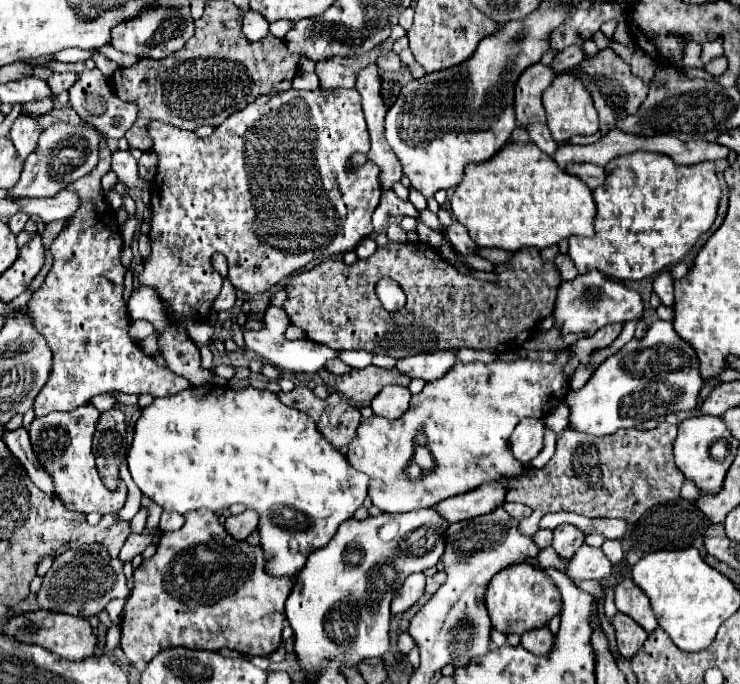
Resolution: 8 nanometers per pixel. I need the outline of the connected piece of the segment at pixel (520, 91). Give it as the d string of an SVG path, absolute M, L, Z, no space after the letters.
M534 63L518 77L516 93L514 93L514 113L516 113L516 121L520 127L528 123L546 121L542 93L544 89L550 87L554 77L556 75L552 73L552 69L542 63Z

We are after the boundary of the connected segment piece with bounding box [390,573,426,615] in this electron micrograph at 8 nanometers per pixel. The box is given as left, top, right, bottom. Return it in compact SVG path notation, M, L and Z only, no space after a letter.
M424 573L410 575L410 577L404 581L404 585L400 587L400 591L396 593L390 611L392 611L394 615L408 611L408 609L424 595L424 585L426 585L426 575L424 575Z

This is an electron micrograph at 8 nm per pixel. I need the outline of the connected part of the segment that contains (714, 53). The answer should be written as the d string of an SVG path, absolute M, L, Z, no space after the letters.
M716 39L712 43L704 43L702 45L702 61L710 61L710 59L720 57L720 55L724 55L724 51L722 51L722 39Z

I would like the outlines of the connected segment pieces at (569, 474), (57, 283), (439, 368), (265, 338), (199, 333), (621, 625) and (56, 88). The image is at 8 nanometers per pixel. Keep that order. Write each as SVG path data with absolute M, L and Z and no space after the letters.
M660 423L652 431L616 431L604 439L592 435L576 435L564 431L558 437L556 453L550 467L532 469L510 481L506 501L516 501L532 507L532 515L520 521L520 531L532 537L538 531L538 521L546 513L572 511L584 517L616 517L624 521L638 521L644 511L658 503L680 497L684 475L672 459L672 443L676 439L676 425Z
M102 141L96 169L68 187L78 191L82 199L80 211L68 219L66 229L52 243L52 269L28 303L32 319L36 319L36 329L48 339L54 353L52 375L32 407L36 417L52 411L72 411L88 405L92 397L102 393L118 391L168 397L190 387L188 379L166 367L158 367L154 357L144 355L140 343L128 333L130 315L124 303L126 267L120 263L124 243L118 231L116 211L106 203L100 187L100 179L110 171L110 155L106 141Z
M436 351L428 355L414 355L408 359L396 361L396 369L410 379L424 379L424 381L436 381L446 375L446 371L456 363L456 357L452 351Z
M270 305L264 313L264 325L266 327L262 331L248 330L243 332L246 347L252 349L254 353L258 353L262 359L266 359L266 361L274 363L276 367L284 369L284 371L314 375L324 367L324 363L328 359L338 357L338 351L332 351L330 347L320 347L318 343L312 343L312 341L288 341L288 339L284 339L284 331L290 325L290 319L288 319L288 315L282 307Z
M184 319L182 323L186 323L186 331L188 335L196 341L196 343L210 343L212 339L212 333L214 333L214 327L208 325L208 323L196 323L192 319Z
M616 613L612 625L616 629L616 641L618 641L620 655L630 659L644 645L644 639L648 637L648 633L624 613Z
M52 73L48 77L48 85L54 95L60 95L62 91L68 91L76 81L76 73Z

